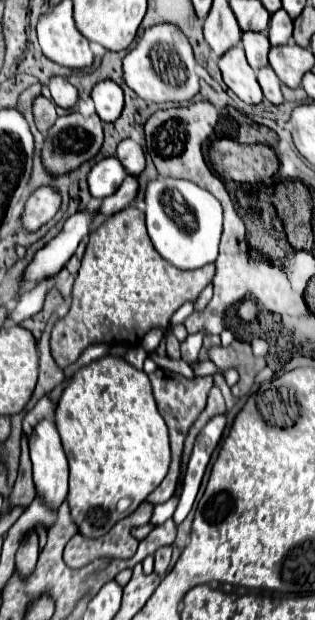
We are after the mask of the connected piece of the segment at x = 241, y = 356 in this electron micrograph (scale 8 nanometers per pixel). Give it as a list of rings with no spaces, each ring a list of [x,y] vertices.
[[[233,342],[233,346],[227,346],[227,348],[213,348],[211,358],[221,370],[235,368],[239,372],[239,382],[233,388],[233,394],[237,398],[245,396],[251,390],[255,374],[265,366],[265,360],[255,358],[251,352],[251,346],[241,342]]]

